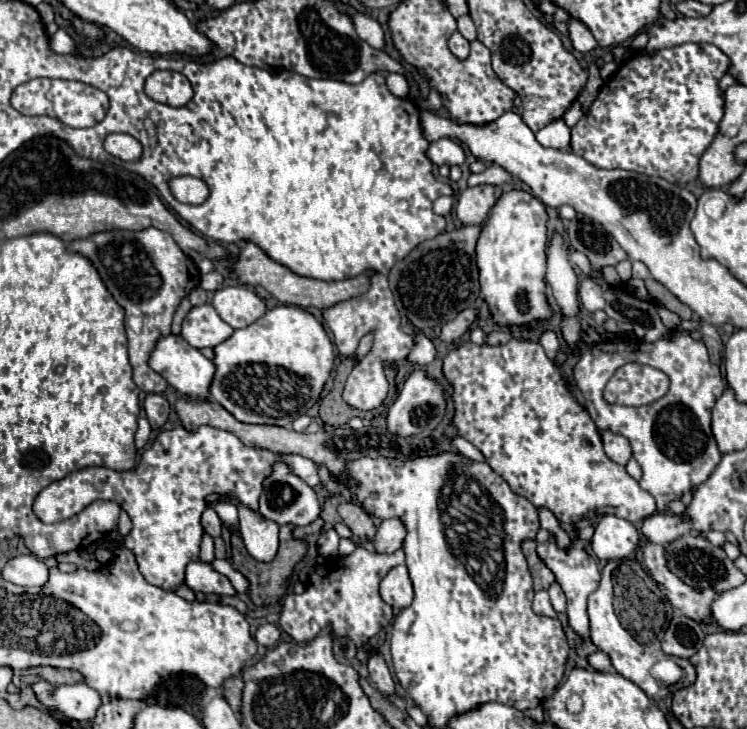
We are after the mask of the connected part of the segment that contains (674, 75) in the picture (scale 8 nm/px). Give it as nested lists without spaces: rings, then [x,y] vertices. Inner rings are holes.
[[[688,42],[688,44],[680,44],[680,46],[674,46],[674,48],[664,48],[664,50],[658,50],[654,54],[646,54],[646,52],[636,52],[632,54],[630,58],[626,58],[620,68],[604,82],[604,86],[600,88],[596,100],[592,102],[590,106],[590,112],[572,128],[572,152],[576,156],[582,156],[586,162],[590,162],[592,166],[596,168],[604,168],[604,170],[612,170],[612,168],[622,168],[622,170],[632,170],[632,172],[640,172],[640,174],[646,174],[646,176],[658,176],[658,178],[664,178],[668,182],[674,182],[674,184],[688,184],[688,182],[696,182],[698,180],[698,174],[700,174],[700,158],[702,154],[706,152],[706,148],[714,142],[716,134],[718,134],[718,124],[724,116],[724,94],[718,86],[720,78],[728,72],[730,68],[730,58],[716,46],[712,44],[694,44],[694,42]]]

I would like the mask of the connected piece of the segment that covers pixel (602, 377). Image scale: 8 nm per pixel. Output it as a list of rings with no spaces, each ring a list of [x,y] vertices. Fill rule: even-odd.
[[[672,330],[670,336],[662,336],[656,342],[638,342],[636,350],[622,354],[604,352],[600,346],[588,346],[572,370],[572,380],[594,424],[600,430],[628,438],[632,454],[642,466],[640,486],[654,496],[658,512],[664,512],[670,500],[676,500],[684,492],[690,492],[702,484],[720,462],[722,454],[710,430],[710,410],[718,396],[726,390],[726,384],[722,380],[718,364],[710,360],[704,342],[696,340],[690,330]],[[628,362],[662,370],[670,378],[668,394],[654,400],[652,404],[638,408],[612,406],[604,402],[602,390],[606,382],[620,366]]]

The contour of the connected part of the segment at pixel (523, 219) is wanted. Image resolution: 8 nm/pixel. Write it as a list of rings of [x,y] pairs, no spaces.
[[[524,190],[504,192],[492,206],[482,226],[476,256],[480,268],[480,288],[490,306],[492,318],[500,326],[530,324],[550,318],[552,308],[544,296],[546,274],[546,206]]]

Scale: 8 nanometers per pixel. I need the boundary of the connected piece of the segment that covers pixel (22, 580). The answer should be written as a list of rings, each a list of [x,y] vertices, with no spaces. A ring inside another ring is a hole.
[[[20,554],[2,568],[2,576],[18,586],[44,586],[48,580],[48,566],[36,556]]]

